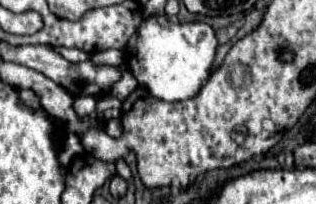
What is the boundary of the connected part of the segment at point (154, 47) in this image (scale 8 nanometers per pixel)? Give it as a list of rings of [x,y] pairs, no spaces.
[[[167,16],[145,18],[139,30],[129,38],[125,60],[137,82],[157,100],[177,102],[193,98],[205,84],[215,58],[217,38],[209,24],[171,24]]]

